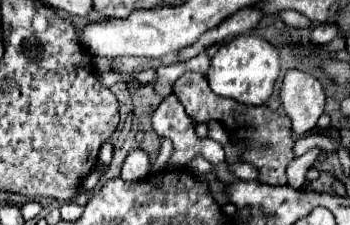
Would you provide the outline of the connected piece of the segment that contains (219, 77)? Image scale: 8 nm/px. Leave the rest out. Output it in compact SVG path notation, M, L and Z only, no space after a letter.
M238 35L216 51L216 55L210 61L206 79L216 95L232 97L246 105L262 105L270 97L278 75L280 75L278 49L262 37Z

